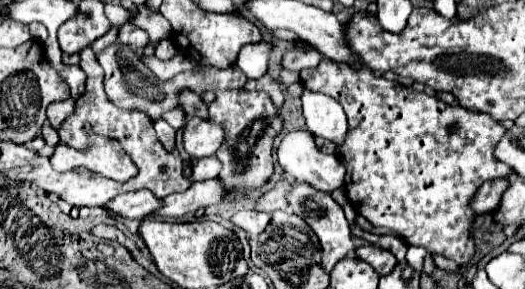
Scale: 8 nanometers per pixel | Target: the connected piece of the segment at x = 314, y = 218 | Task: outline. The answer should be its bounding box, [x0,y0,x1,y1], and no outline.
[288,183,356,273]

